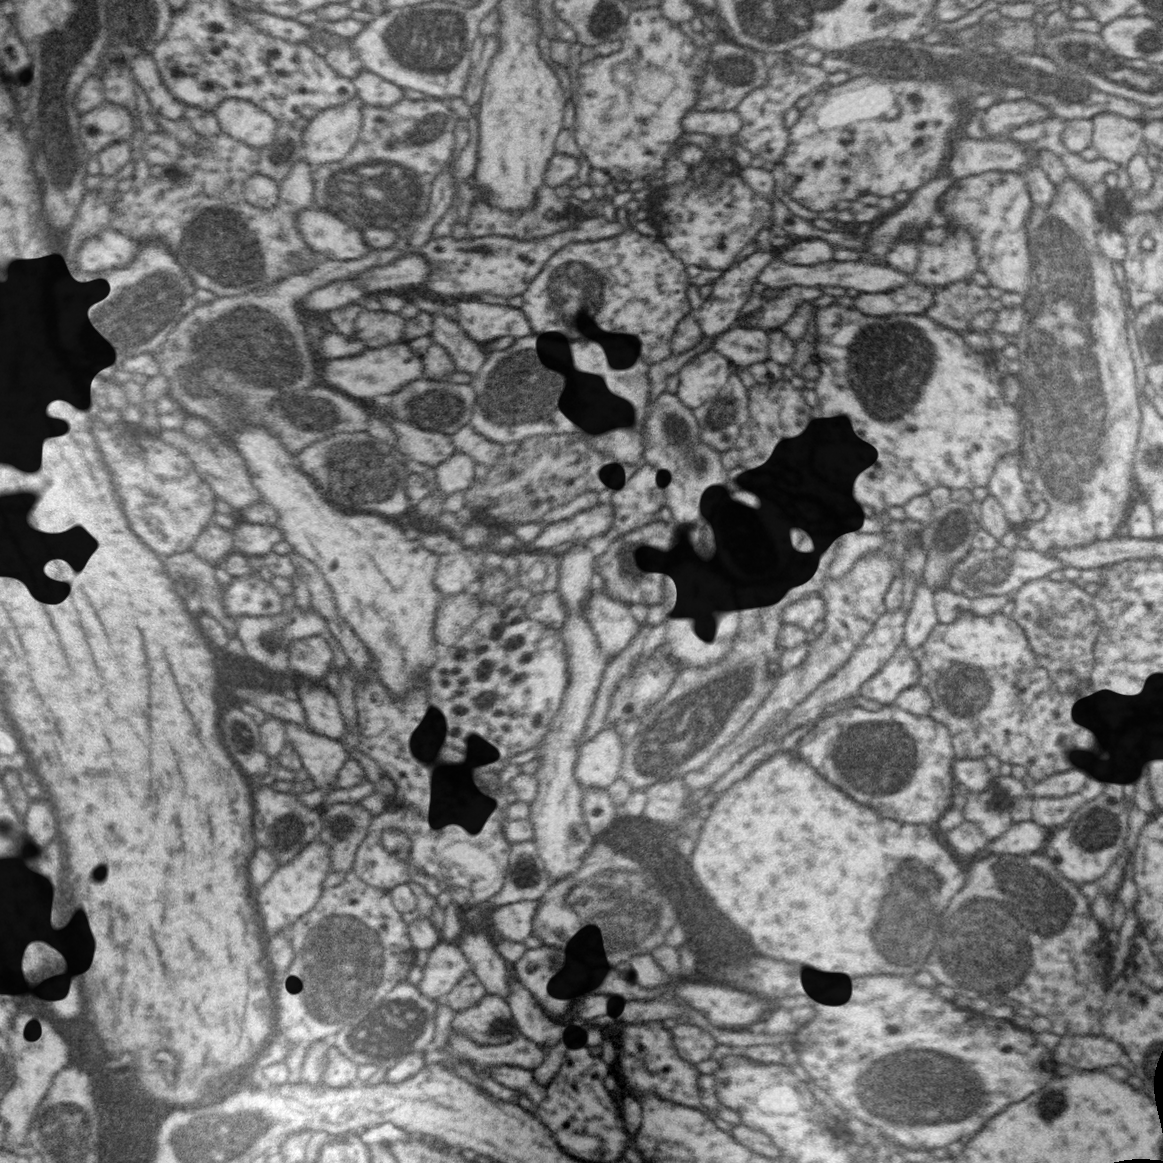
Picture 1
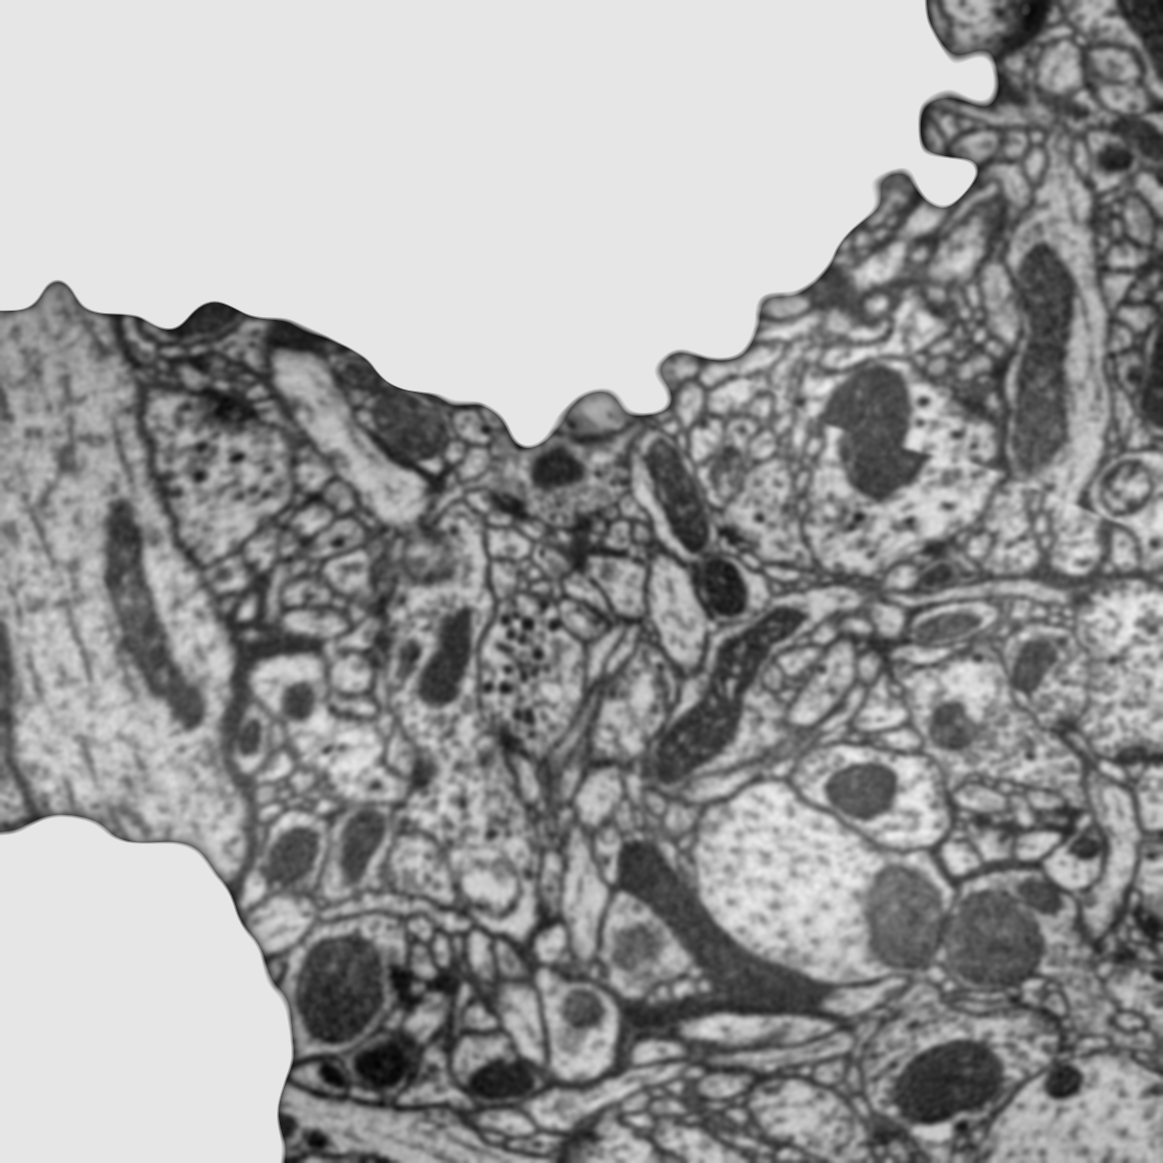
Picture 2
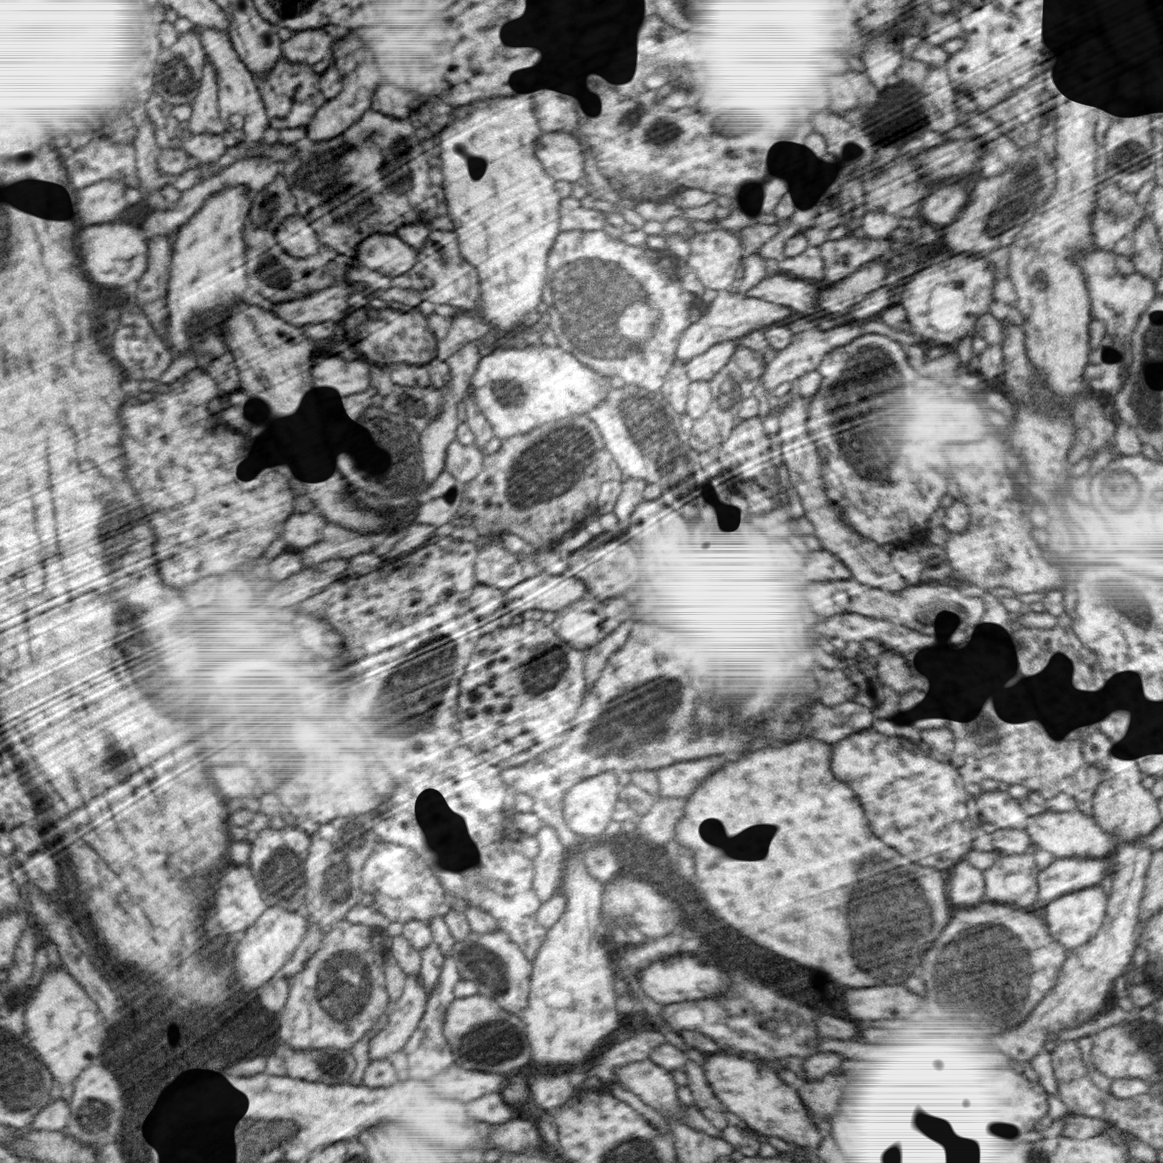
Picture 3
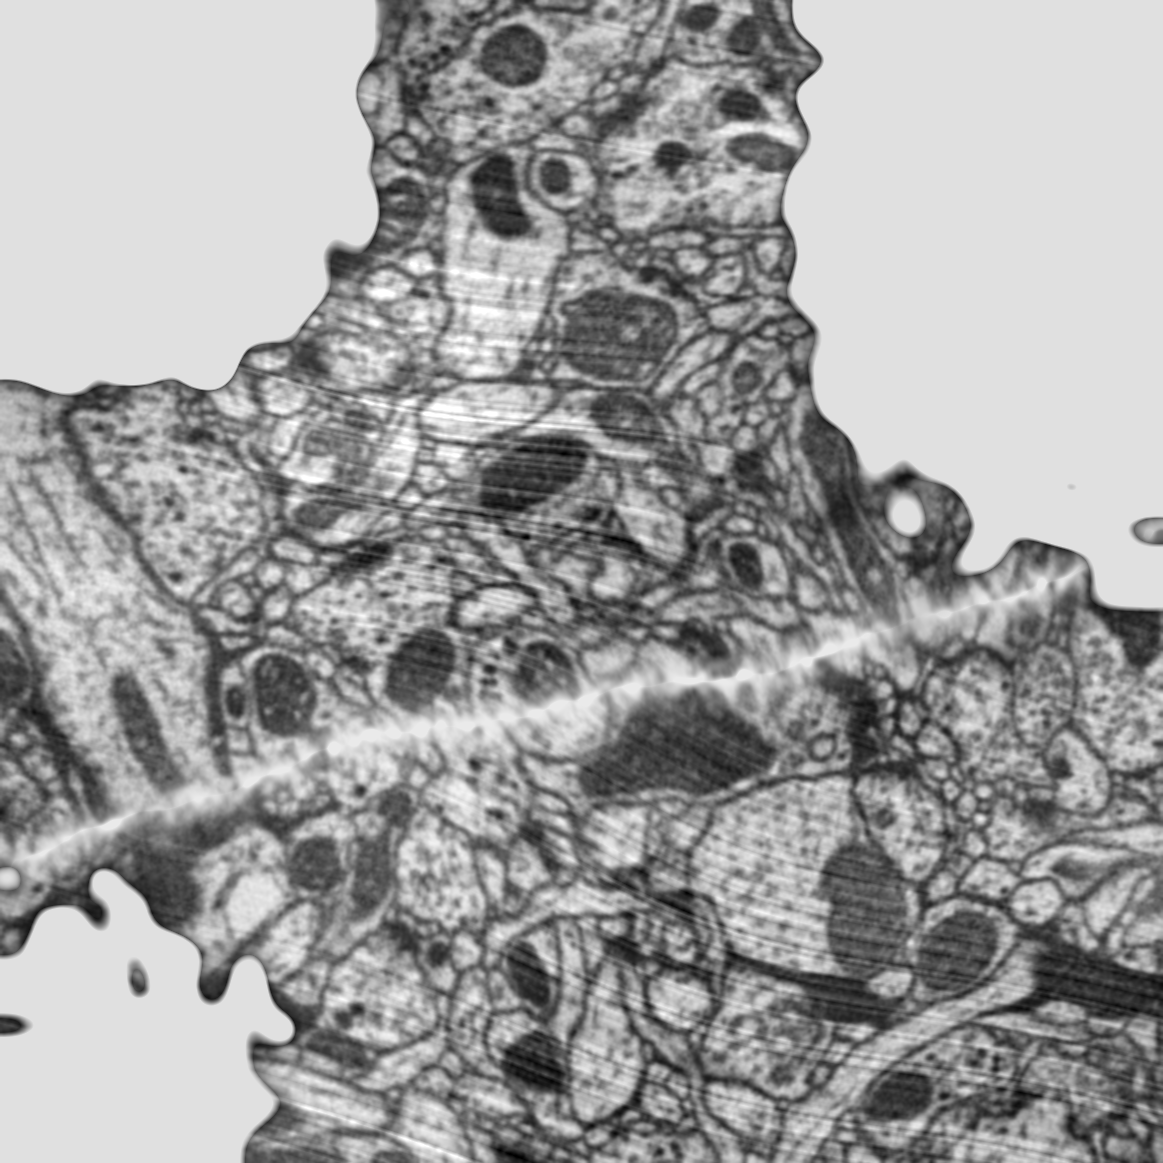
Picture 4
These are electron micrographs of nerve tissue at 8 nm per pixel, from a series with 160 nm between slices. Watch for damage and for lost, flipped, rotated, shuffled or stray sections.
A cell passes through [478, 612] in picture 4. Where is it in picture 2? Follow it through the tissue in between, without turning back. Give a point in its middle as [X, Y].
[575, 586]

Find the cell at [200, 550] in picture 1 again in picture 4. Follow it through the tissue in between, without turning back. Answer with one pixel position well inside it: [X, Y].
[234, 597]

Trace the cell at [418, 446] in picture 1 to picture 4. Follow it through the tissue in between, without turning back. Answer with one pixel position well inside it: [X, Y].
[432, 480]

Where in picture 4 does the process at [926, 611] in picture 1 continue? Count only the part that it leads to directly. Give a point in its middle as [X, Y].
[818, 442]

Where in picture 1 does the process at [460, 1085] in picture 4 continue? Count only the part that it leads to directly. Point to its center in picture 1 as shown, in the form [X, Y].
[520, 1080]

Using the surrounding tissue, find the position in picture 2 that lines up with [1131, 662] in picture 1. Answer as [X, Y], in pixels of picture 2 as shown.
[1116, 692]

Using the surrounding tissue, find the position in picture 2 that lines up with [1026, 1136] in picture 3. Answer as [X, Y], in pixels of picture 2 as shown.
[1054, 1074]

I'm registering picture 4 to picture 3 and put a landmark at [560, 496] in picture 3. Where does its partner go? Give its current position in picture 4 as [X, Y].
[539, 500]

